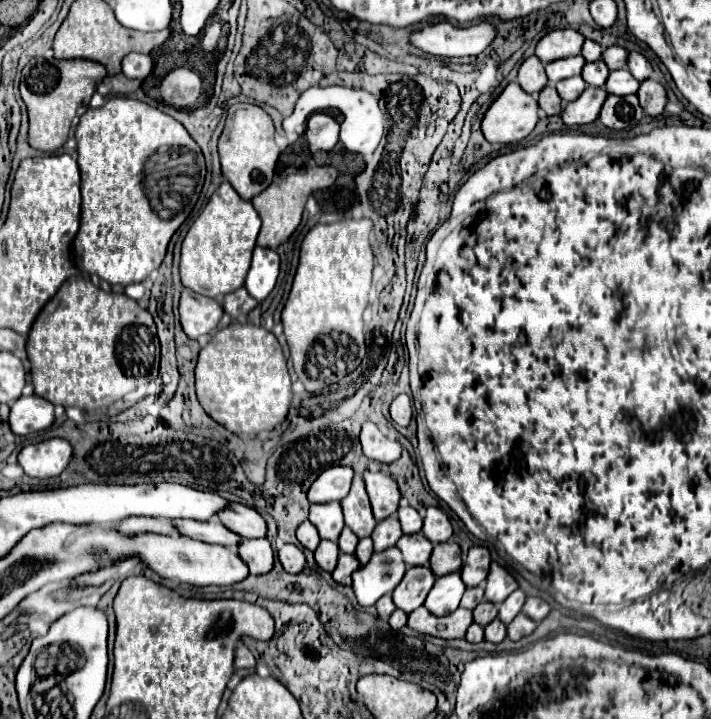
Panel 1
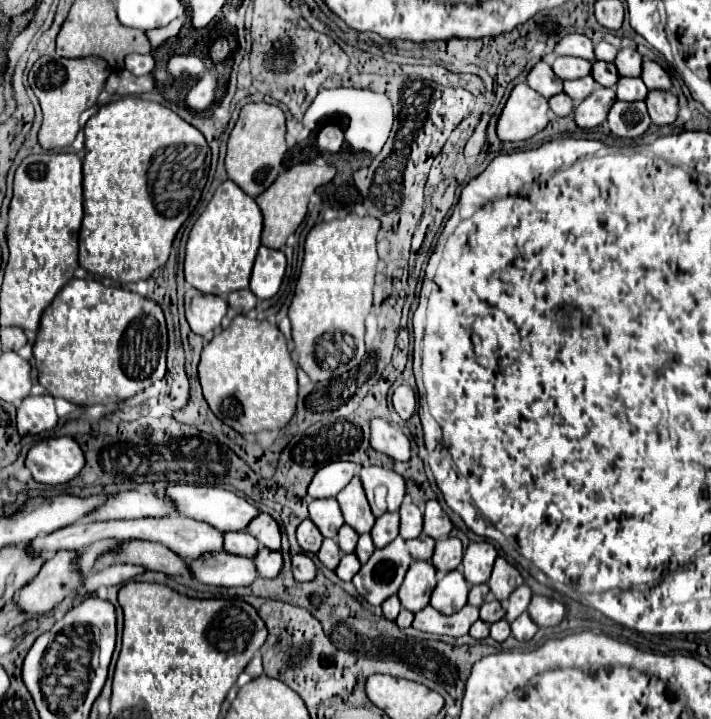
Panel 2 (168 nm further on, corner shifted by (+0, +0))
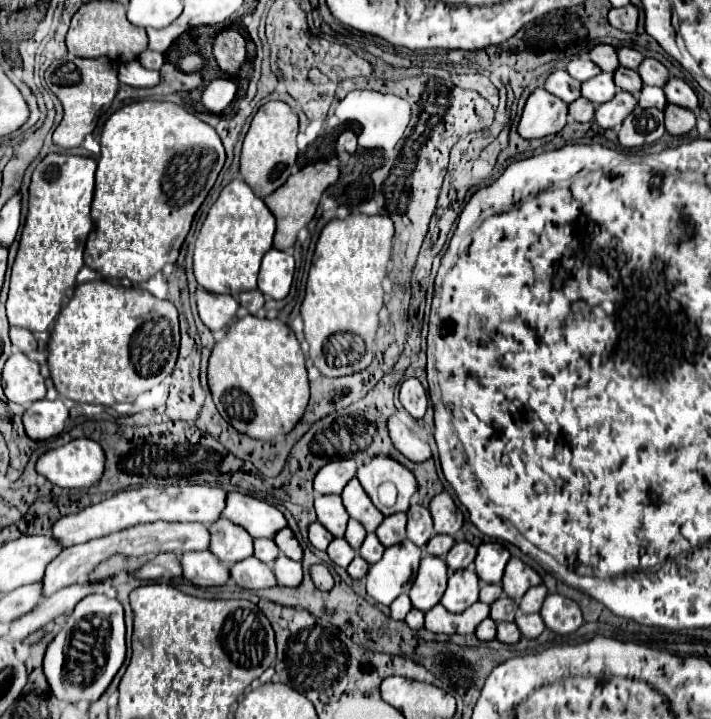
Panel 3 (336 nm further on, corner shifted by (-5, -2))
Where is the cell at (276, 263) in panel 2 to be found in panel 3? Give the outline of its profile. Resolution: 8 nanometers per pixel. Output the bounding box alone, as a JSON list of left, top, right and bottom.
[259,249,295,299]

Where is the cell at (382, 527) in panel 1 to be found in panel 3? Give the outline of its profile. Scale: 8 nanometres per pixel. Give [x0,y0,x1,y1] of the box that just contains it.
[377,513,407,547]

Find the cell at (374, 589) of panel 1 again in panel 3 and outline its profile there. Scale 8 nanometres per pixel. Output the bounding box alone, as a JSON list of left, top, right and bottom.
[367,541,421,605]

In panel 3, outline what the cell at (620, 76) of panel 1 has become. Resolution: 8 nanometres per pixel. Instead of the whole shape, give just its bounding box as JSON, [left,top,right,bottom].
[639,85,669,111]

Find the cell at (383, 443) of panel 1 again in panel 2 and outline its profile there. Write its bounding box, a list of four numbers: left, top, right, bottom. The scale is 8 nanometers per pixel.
[370,419,410,461]

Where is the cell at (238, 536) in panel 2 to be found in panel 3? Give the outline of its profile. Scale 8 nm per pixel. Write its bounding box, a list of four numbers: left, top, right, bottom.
[255,539,279,565]

